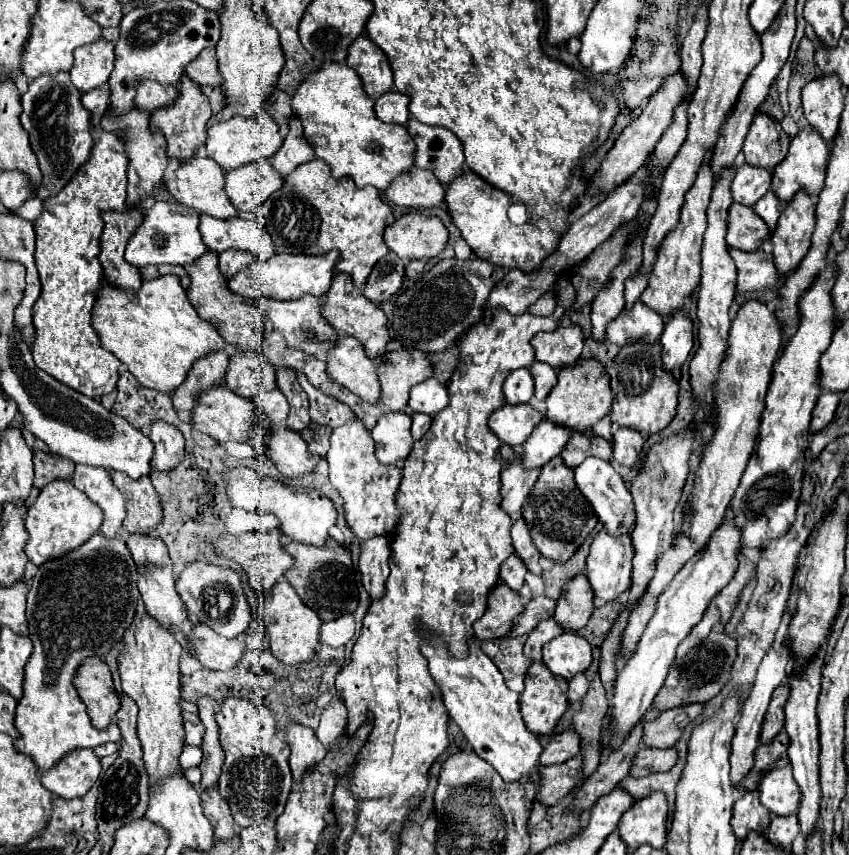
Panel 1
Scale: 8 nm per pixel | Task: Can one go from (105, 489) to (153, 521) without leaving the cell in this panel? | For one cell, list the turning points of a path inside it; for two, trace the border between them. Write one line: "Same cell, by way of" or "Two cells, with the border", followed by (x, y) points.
Two cells, with the border (110, 471), (111, 478), (113, 479), (115, 486), (121, 491), (121, 494), (123, 494), (123, 496), (125, 497), (126, 516), (122, 523), (123, 534)

